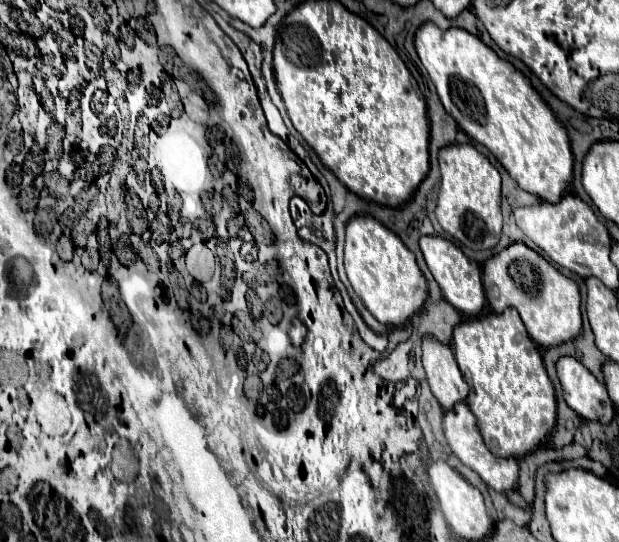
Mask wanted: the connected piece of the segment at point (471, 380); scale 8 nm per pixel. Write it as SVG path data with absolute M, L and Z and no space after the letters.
M510 308L502 314L488 314L460 322L454 328L452 348L460 372L470 386L466 404L470 406L472 414L478 420L478 428L486 446L500 458L520 458L532 452L552 432L556 424L556 398L554 398L554 386L542 362L540 348L528 336L518 312Z

